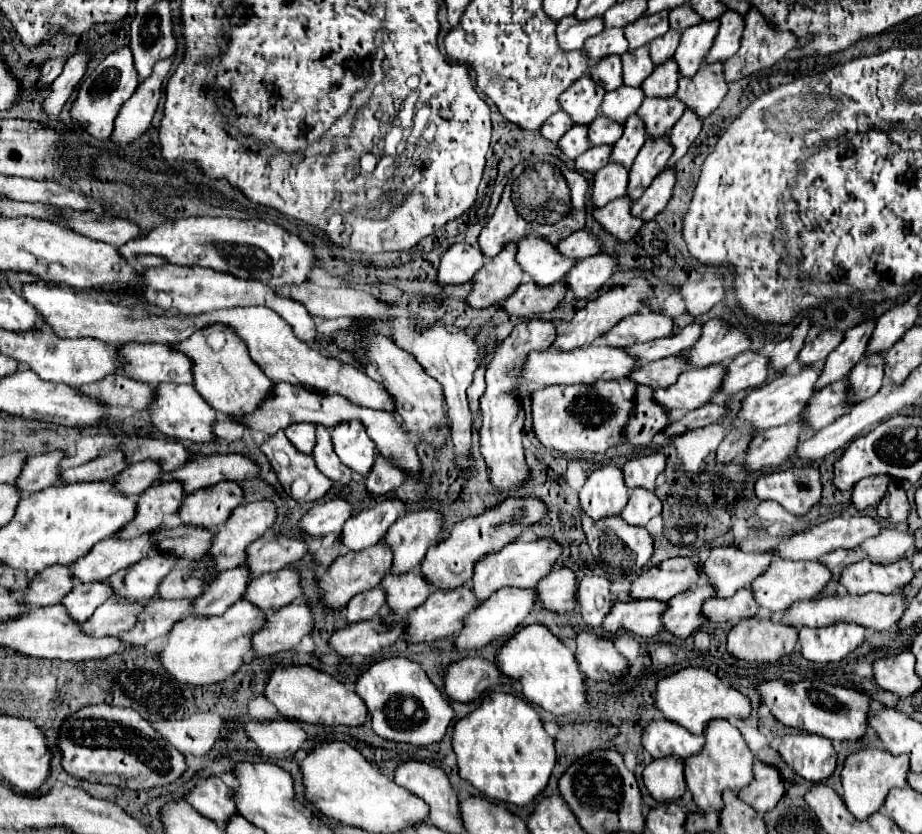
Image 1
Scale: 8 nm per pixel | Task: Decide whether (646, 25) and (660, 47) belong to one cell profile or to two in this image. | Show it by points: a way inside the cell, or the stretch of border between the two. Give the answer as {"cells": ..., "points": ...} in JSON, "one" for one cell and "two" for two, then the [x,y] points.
{"cells":"two","points":[[648,45],[653,40],[655,40],[655,38],[663,37],[670,29]]}

